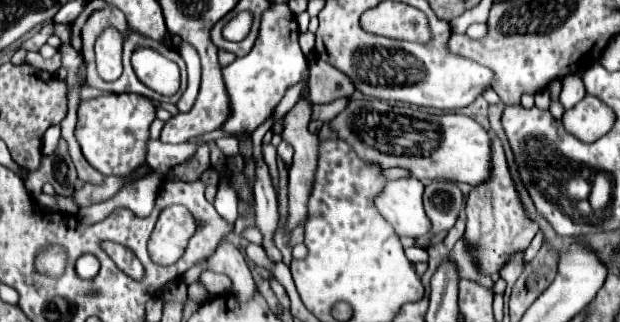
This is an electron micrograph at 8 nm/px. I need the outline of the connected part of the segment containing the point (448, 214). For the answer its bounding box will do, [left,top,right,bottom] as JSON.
[415,181,463,249]

